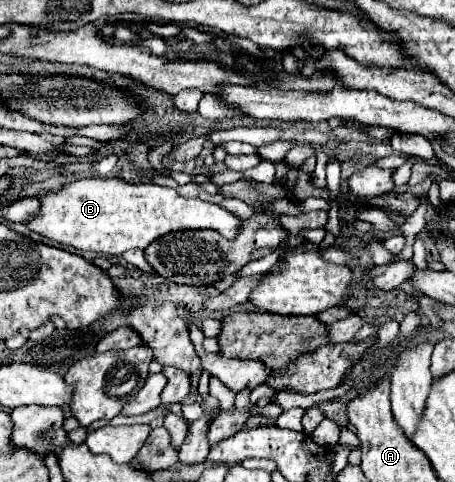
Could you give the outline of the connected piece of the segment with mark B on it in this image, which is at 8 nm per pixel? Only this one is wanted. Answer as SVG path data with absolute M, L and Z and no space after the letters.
M81 178L41 198L39 218L29 222L33 232L47 236L63 246L77 250L95 250L105 254L123 254L129 248L145 250L153 240L175 230L217 230L233 240L241 230L241 218L221 204L185 198L175 188L157 184L127 184L119 178Z

